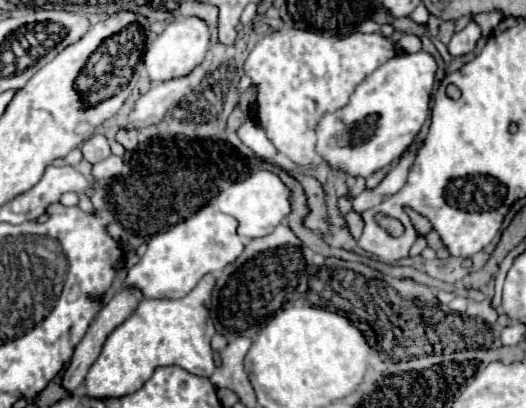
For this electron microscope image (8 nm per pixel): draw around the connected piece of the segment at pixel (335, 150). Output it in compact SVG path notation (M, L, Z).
M428 52L398 54L374 70L350 96L350 104L326 114L318 126L320 158L352 176L370 176L376 170L400 160L418 136L430 112L436 62Z

